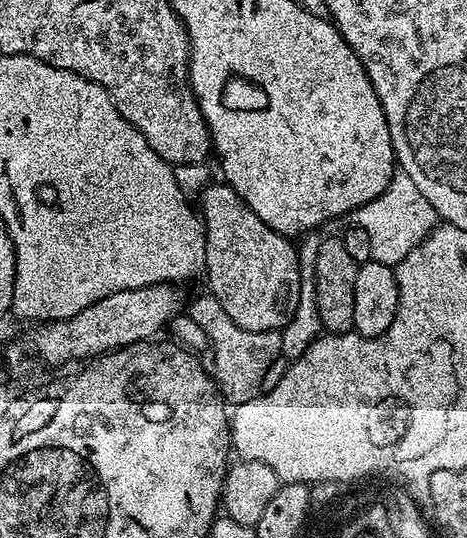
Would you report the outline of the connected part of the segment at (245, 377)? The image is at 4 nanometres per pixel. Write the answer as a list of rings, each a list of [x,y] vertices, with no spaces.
[[[210,293],[199,296],[187,307],[187,315],[200,324],[206,337],[211,340],[213,357],[213,376],[219,387],[220,394],[233,405],[248,402],[259,395],[263,389],[263,381],[269,367],[276,362],[283,353],[283,335],[280,330],[275,331],[245,331],[233,325],[226,314],[220,300]]]

